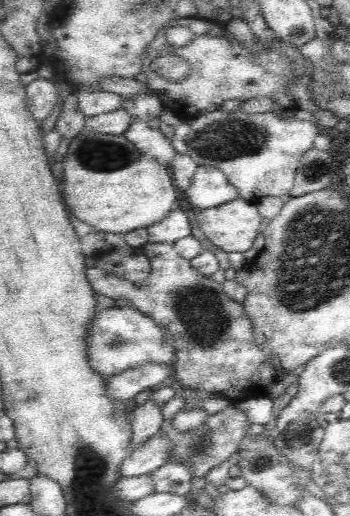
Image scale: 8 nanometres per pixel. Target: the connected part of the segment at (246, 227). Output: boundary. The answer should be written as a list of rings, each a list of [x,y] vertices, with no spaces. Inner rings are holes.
[[[238,196],[218,207],[195,211],[203,234],[219,249],[232,253],[244,253],[252,243],[265,221],[256,203]]]

